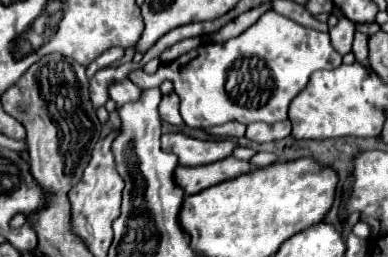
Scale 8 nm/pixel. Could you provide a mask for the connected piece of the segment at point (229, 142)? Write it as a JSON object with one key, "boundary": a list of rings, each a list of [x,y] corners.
{"boundary":[[[181,131],[175,133],[163,133],[161,145],[165,151],[171,151],[179,157],[181,165],[209,165],[213,161],[221,161],[229,155],[233,155],[233,149],[237,149],[237,141],[233,139],[219,139],[219,141],[201,141],[187,137]]]}

